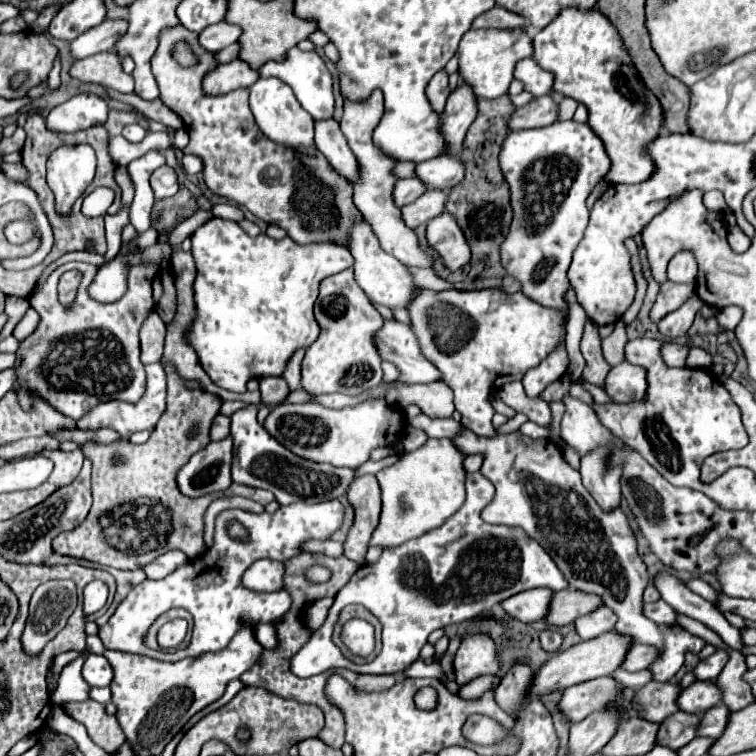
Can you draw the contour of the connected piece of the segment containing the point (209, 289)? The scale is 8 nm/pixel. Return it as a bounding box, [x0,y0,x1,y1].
[184,217,352,393]

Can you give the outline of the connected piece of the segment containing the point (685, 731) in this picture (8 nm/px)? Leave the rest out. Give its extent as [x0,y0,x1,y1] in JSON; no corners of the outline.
[656,711,700,751]

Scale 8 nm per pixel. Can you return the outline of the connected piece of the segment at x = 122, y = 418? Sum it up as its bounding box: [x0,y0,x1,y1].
[78,363,166,437]

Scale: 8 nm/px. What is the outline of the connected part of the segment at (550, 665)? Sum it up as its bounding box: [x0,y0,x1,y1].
[528,631,632,699]

